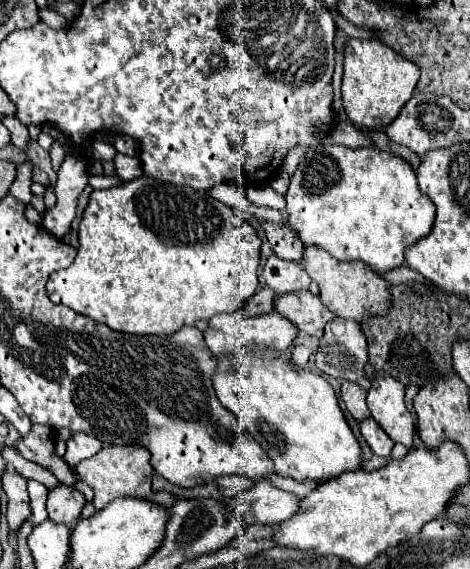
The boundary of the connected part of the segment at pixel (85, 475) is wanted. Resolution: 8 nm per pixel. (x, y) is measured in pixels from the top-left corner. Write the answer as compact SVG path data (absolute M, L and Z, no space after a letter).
M104 446L98 454L88 460L82 460L76 466L76 472L82 482L86 482L94 490L94 506L102 510L106 502L116 498L138 498L148 500L158 506L170 508L174 506L174 496L168 492L154 492L152 490L152 466L150 466L150 452L142 446Z

